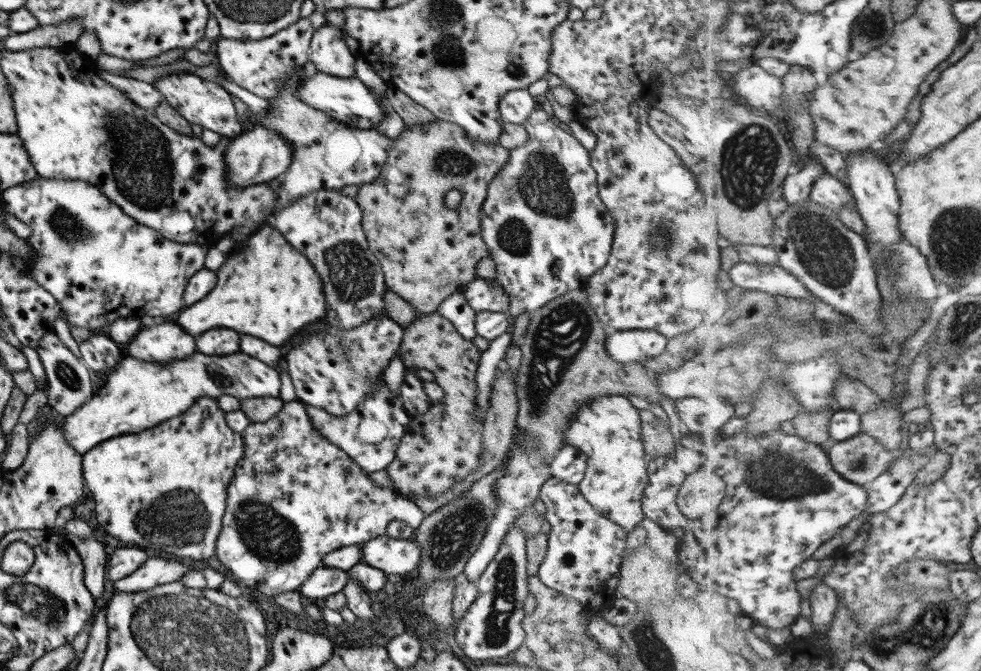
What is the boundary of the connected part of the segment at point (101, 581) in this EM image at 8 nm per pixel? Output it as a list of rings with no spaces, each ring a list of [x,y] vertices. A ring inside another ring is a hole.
[[[67,536],[67,540],[74,546],[83,564],[83,584],[94,599],[105,592],[107,555],[101,544],[93,536],[79,538]]]

